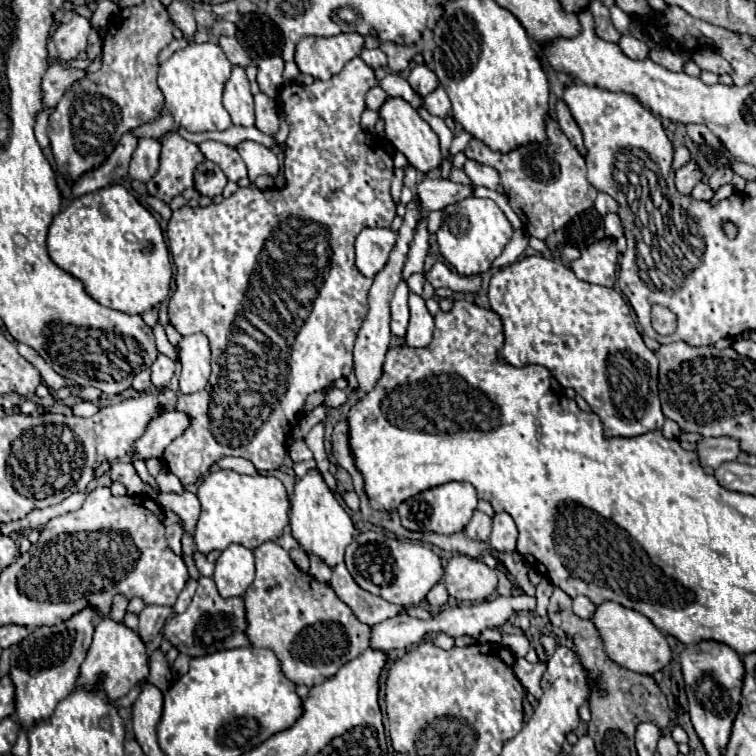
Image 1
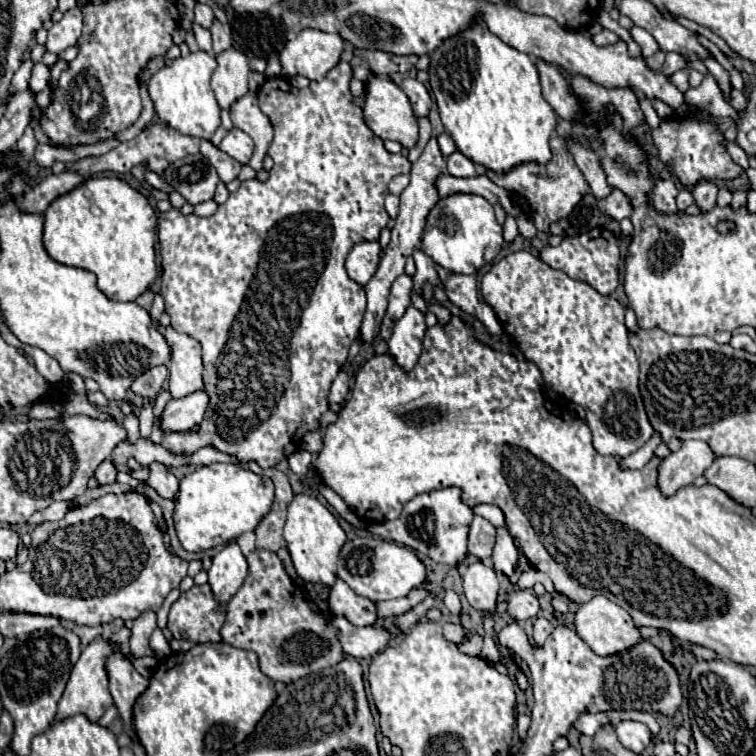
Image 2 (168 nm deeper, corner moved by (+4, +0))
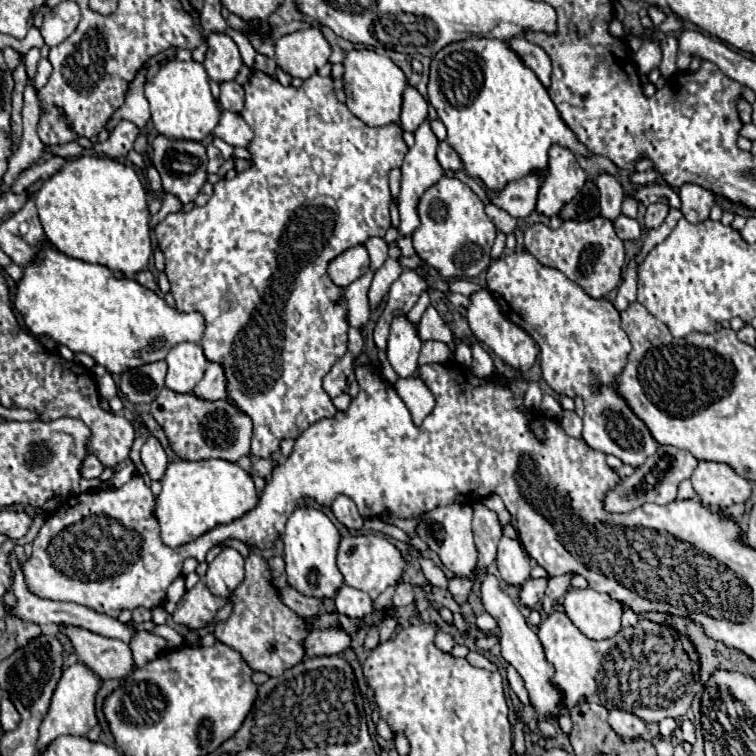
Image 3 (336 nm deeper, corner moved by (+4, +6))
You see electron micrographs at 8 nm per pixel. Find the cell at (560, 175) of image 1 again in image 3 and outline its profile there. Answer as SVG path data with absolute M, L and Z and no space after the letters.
M562 146L550 148L550 164L544 184L538 194L536 210L546 216L554 216L568 204L576 192L584 186L586 172L580 168L576 156Z

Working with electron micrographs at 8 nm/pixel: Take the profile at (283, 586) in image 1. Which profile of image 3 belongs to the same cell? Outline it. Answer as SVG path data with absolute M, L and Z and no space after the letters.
M250 554L246 558L246 578L230 598L234 600L234 612L226 622L216 626L214 636L218 642L240 652L254 672L264 672L268 676L280 676L280 672L302 662L302 640L308 632L304 632L304 624L296 620L298 614L282 604L278 590L272 584L272 574L266 560L258 554Z

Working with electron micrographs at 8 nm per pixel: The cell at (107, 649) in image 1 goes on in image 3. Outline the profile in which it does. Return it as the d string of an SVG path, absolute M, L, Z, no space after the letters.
M82 662L72 664L70 668L64 670L62 678L56 684L56 690L50 700L48 714L44 716L40 724L40 738L36 744L38 754L46 750L46 746L56 740L58 736L70 734L70 736L86 736L94 726L96 726L96 710L94 710L94 698L96 698L96 688L100 688L100 678L86 668Z

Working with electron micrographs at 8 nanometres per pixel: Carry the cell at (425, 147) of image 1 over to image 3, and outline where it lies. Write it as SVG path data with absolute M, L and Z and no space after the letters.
M368 48L346 52L342 64L344 64L342 80L348 110L368 126L384 126L390 122L398 122L402 92L406 88L404 72L388 56L376 54L374 50Z

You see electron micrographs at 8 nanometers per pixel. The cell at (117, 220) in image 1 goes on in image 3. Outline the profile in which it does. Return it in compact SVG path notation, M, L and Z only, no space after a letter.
M108 156L68 158L54 176L42 182L42 188L36 192L36 208L48 240L62 254L80 258L84 262L104 264L112 270L120 270L128 278L134 278L134 274L146 268L152 254L148 198L138 174L130 166L120 164L118 160L112 160Z

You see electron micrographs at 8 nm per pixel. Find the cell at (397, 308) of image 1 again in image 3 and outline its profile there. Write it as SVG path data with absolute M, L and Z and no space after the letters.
M404 270L398 280L392 282L390 292L388 292L388 302L376 322L374 328L374 344L378 350L386 350L386 338L390 332L390 324L396 316L404 316L410 312L410 308L418 302L420 294L428 290L426 280L414 272L414 270Z

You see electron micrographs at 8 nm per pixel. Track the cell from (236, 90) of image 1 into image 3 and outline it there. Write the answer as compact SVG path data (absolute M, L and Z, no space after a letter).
M212 32L206 38L208 50L206 50L206 60L204 68L214 82L224 82L224 80L234 80L240 66L242 66L242 56L238 52L236 42L228 34L218 34Z

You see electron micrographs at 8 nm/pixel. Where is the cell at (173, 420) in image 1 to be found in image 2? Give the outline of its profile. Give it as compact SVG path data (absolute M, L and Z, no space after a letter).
M198 390L196 394L188 394L178 400L170 400L160 416L162 432L164 434L186 432L196 428L202 422L206 404L208 404L208 394L204 394L204 390Z

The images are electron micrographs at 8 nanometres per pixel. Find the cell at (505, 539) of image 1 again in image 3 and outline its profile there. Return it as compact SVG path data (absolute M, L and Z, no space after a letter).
M502 536L500 544L498 544L496 564L498 564L500 576L510 586L520 588L530 578L530 564L528 564L526 552L522 550L522 546L520 546L518 540Z

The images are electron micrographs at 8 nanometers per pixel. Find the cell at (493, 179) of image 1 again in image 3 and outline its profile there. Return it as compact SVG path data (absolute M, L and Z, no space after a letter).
M448 142L438 144L438 162L444 170L462 170L464 168L460 156L456 154L456 150Z

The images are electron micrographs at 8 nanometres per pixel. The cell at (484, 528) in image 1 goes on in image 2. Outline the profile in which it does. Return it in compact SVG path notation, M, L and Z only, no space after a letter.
M474 516L468 534L468 552L478 558L488 558L492 554L496 538L496 528L482 516Z

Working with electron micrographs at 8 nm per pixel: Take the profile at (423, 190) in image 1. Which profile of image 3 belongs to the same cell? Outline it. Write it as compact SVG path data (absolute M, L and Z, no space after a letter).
M528 174L520 180L514 180L510 182L502 192L498 194L492 194L480 180L478 184L488 192L490 200L506 210L510 216L514 218L526 218L534 208L536 208L536 196L538 196L538 190L542 186L542 174Z

